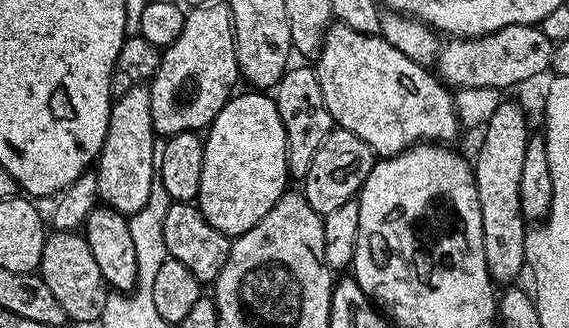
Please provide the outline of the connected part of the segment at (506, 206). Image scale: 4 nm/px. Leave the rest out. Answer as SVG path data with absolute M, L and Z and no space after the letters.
M504 100L482 127L484 143L474 157L474 173L478 188L478 204L482 204L482 236L488 273L493 283L512 284L526 270L526 236L529 227L522 216L518 192L522 181L522 163L526 157L529 115L515 100Z

